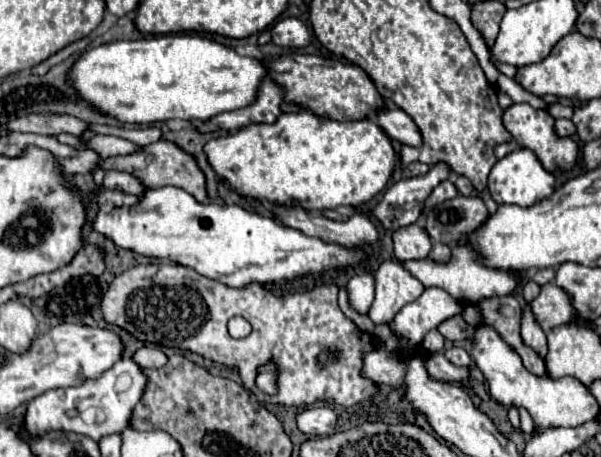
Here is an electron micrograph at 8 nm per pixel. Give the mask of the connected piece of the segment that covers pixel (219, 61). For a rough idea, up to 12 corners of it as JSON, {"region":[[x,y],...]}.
{"region":[[196,34],[88,48],[70,86],[118,122],[252,104],[266,66]]}

